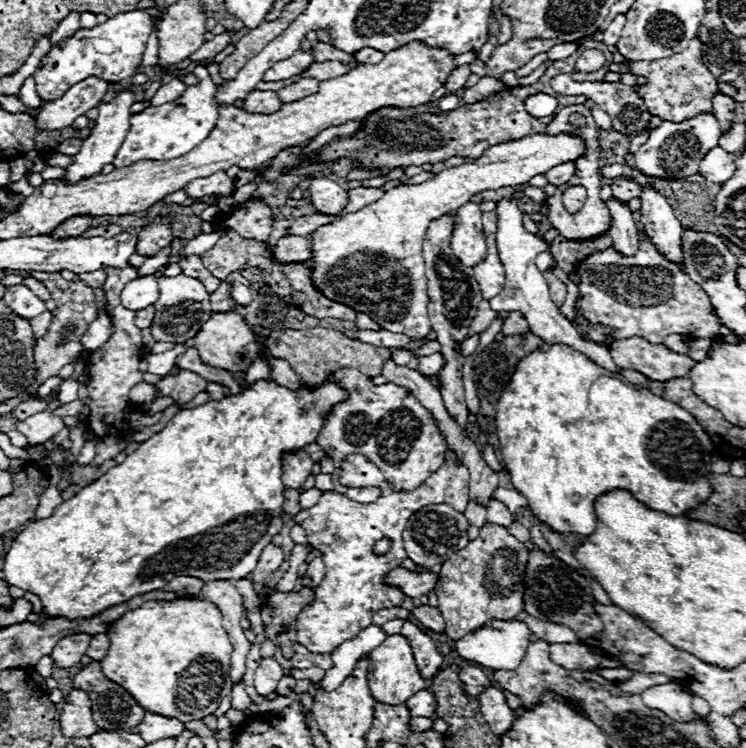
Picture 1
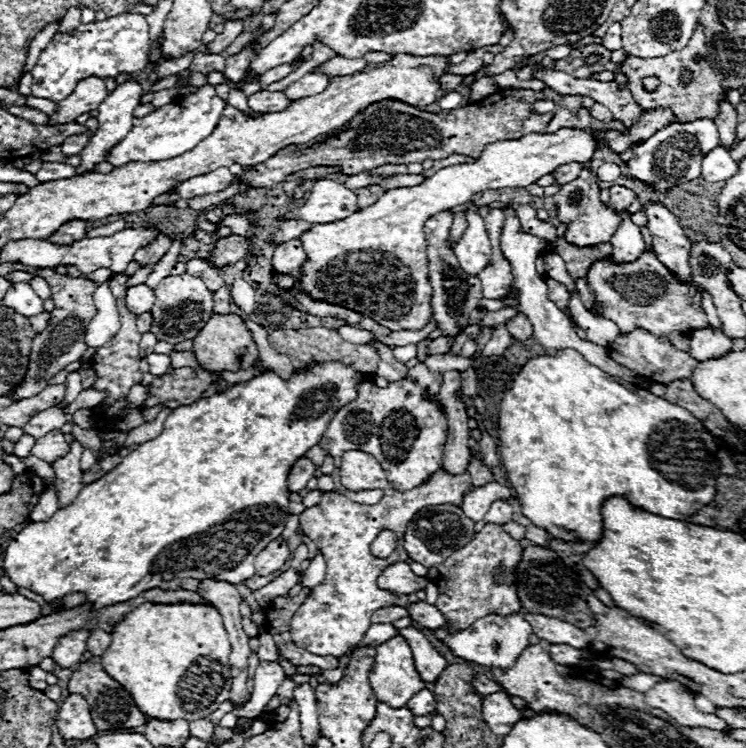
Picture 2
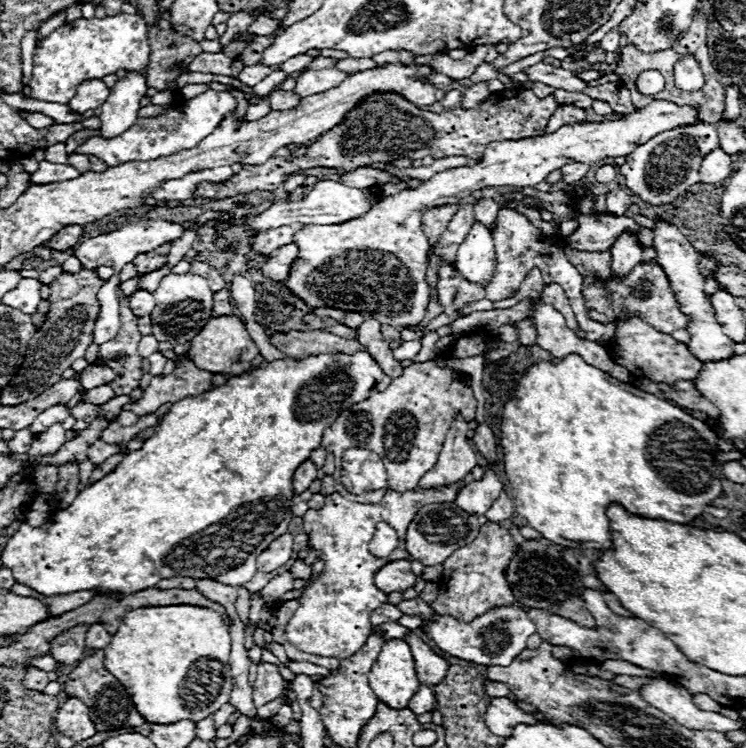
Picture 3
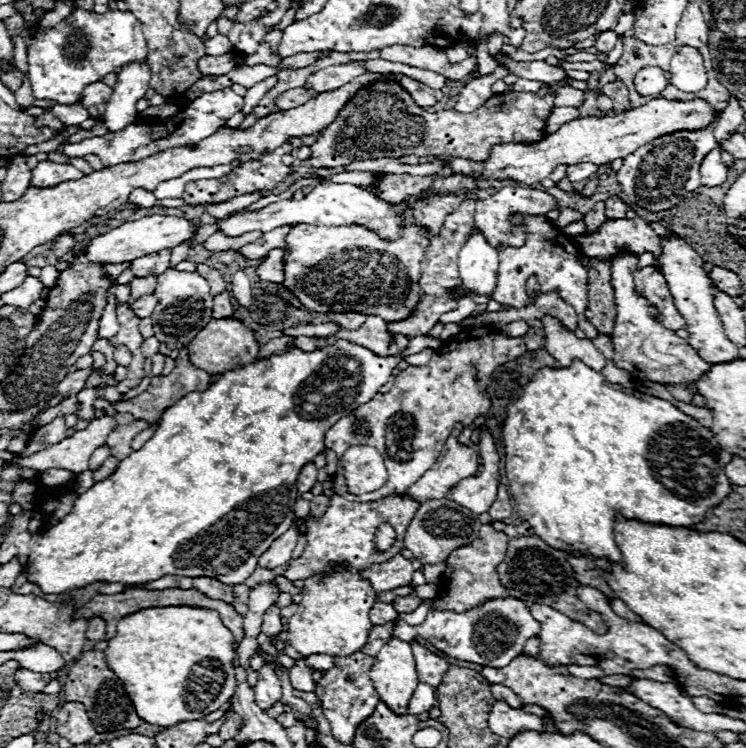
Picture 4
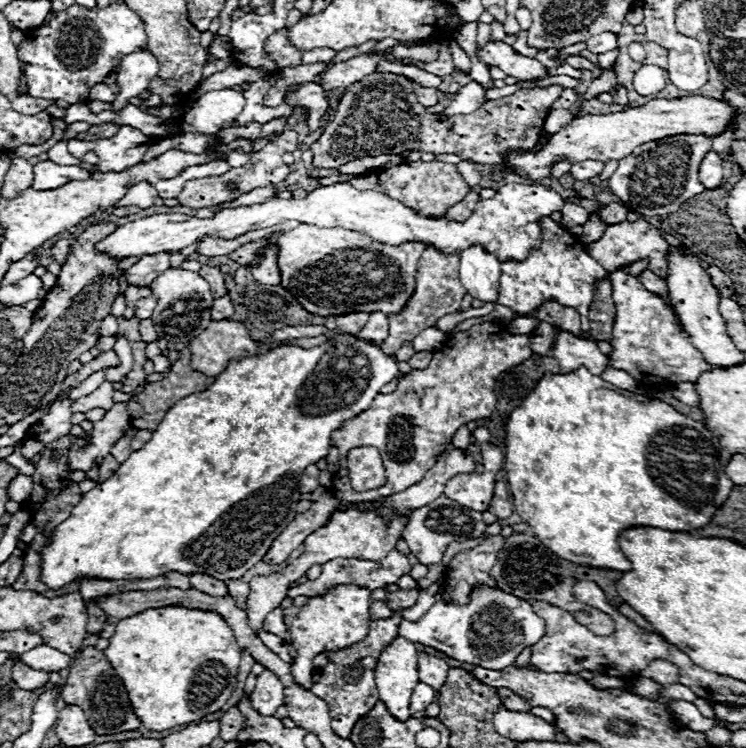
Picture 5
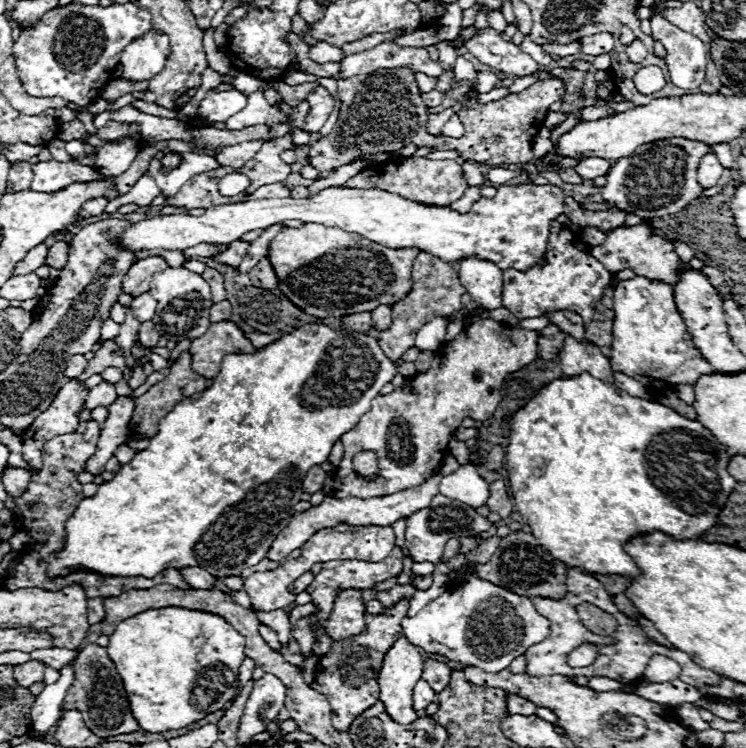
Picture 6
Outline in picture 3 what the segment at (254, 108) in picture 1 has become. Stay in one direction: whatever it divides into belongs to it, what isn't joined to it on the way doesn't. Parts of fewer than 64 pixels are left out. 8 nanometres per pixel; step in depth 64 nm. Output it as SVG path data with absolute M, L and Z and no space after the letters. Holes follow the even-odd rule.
M274 90L274 92L266 94L266 96L254 96L254 94L252 94L252 96L248 98L250 104L258 104L260 100L268 100L268 104L270 104L272 110L290 110L290 108L294 108L294 106L298 104L300 96L296 96L294 92Z

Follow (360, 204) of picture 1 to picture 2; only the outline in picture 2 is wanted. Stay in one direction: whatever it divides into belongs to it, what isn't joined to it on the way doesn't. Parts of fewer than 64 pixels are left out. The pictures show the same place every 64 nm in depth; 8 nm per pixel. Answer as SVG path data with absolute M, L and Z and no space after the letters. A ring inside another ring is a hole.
M366 186L366 188L360 188L360 190L354 190L354 194L358 196L358 208L366 208L366 206L372 206L386 190L382 186Z

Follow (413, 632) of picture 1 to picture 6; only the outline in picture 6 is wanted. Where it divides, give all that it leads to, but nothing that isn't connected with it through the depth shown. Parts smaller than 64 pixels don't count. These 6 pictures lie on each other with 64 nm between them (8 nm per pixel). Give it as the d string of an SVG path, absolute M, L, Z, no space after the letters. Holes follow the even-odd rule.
M424 660L424 668L422 668L422 680L426 680L436 692L442 692L442 688L446 688L448 678L450 678L450 668L444 662L438 660Z

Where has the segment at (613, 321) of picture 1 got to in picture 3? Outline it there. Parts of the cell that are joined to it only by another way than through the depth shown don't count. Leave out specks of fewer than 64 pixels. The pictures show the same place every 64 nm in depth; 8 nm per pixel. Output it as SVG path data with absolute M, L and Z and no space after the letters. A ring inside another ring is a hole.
M654 260L636 264L626 274L626 278L622 278L622 280L618 276L610 276L606 280L604 288L612 296L612 310L614 310L614 318L616 320L638 316L646 324L650 324L654 330L664 332L664 334L672 334L674 330L686 328L690 324L690 316L680 312L680 304L676 300L676 294L674 294L672 286L670 286L670 280L668 280L666 272Z

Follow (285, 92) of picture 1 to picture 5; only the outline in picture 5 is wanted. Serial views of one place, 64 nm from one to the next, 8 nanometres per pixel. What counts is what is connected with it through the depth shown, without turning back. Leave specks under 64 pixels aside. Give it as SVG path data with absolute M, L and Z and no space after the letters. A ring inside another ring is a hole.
M386 54L380 56L354 56L346 62L334 64L332 68L328 68L326 72L320 72L318 78L322 80L320 86L324 90L338 90L338 88L346 88L358 80L362 80L366 74L372 74L376 70L378 60L384 60Z

